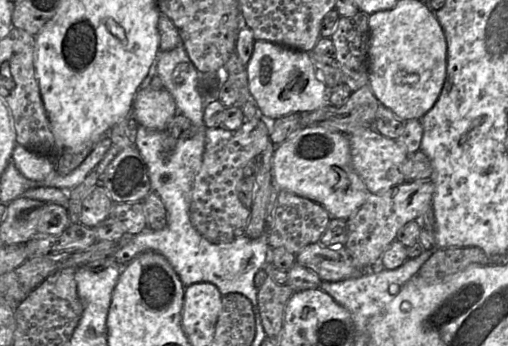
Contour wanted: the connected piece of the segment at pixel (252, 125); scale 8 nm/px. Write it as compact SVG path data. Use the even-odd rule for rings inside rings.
M258 115L245 121L222 149L204 152L201 168L193 184L189 215L193 227L207 240L228 243L244 235L250 209L239 200L238 185L245 177L245 166L265 149L270 141L269 135L270 121Z

